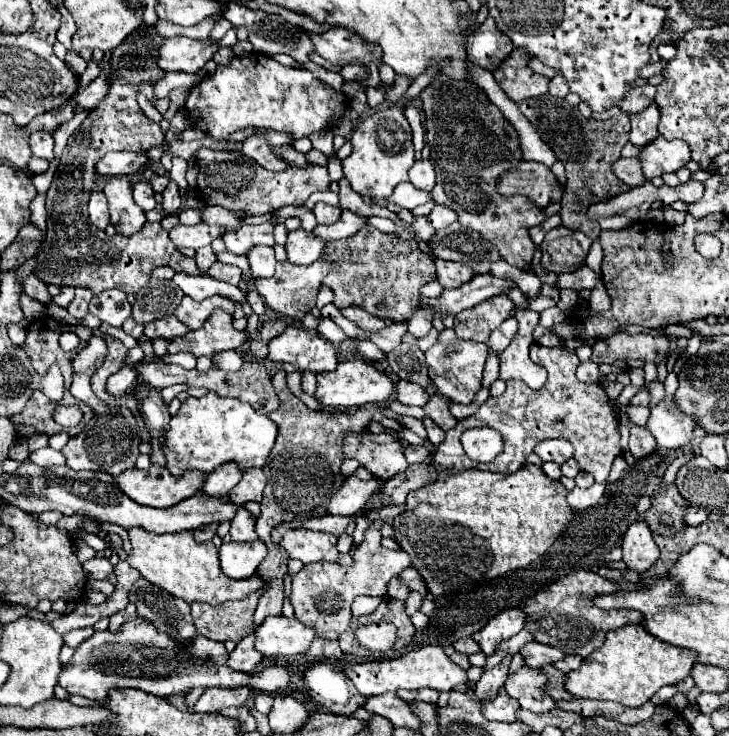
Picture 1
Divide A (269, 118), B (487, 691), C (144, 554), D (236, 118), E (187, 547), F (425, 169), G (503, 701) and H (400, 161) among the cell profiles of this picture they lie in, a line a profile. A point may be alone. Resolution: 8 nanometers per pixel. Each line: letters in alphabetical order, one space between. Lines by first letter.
A D
B
C E
F
G
H

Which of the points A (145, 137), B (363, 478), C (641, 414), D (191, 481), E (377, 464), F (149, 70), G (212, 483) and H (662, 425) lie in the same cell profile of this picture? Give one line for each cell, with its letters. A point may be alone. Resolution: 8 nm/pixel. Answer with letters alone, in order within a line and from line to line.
A F
B
C
D
E
G
H

